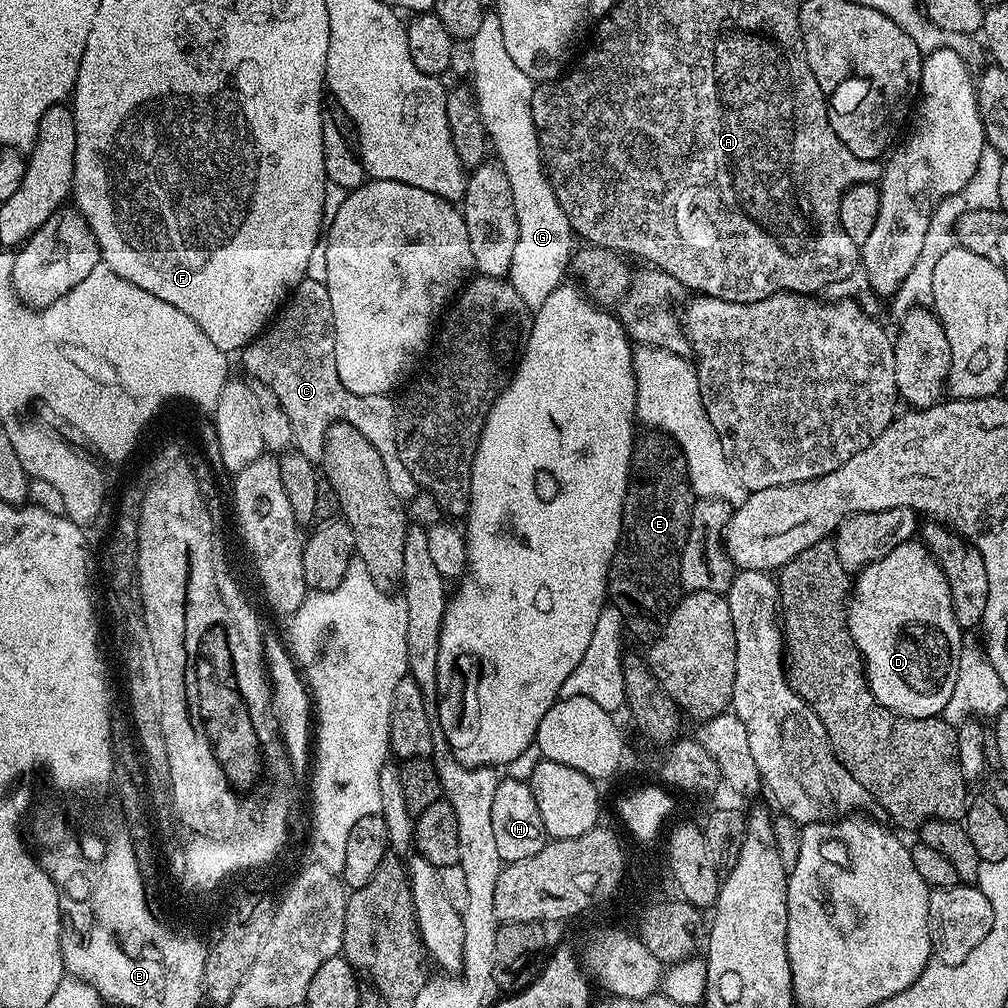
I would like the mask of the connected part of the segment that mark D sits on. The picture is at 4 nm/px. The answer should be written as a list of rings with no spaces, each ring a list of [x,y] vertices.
[[[916,538],[902,542],[902,546],[894,546],[894,550],[890,550],[890,554],[886,554],[886,558],[882,558],[855,573],[854,587],[848,605],[848,625],[860,655],[864,657],[864,671],[868,678],[868,685],[878,703],[886,706],[892,712],[898,713],[899,716],[909,716],[910,718],[930,718],[931,716],[940,716],[943,713],[946,702],[950,702],[954,682],[958,679],[958,654],[962,647],[962,630],[954,618],[954,606],[950,598],[950,586],[946,582],[946,574],[940,568],[940,563],[937,562],[936,557],[928,551],[927,544]]]

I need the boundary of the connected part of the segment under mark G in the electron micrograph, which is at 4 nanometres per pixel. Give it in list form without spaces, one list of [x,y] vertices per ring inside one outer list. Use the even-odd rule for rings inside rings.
[[[495,10],[485,11],[482,23],[478,25],[478,34],[470,42],[472,48],[472,84],[471,91],[476,98],[476,106],[488,133],[491,151],[495,159],[504,168],[506,178],[510,178],[510,190],[514,194],[514,210],[518,218],[518,240],[514,246],[514,258],[510,262],[507,279],[518,290],[522,302],[530,309],[538,309],[552,291],[565,279],[570,268],[570,257],[574,251],[574,233],[562,206],[558,206],[558,198],[552,189],[552,181],[544,171],[544,162],[540,159],[540,139],[532,117],[532,89],[534,82],[510,58],[506,51],[506,42],[502,42],[502,22]]]

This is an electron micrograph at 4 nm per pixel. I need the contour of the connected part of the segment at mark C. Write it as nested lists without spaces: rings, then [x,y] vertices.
[[[303,279],[292,289],[287,300],[277,311],[268,327],[247,344],[239,353],[238,359],[244,368],[257,381],[257,385],[268,388],[282,402],[282,410],[286,410],[286,418],[290,418],[292,438],[295,451],[305,459],[316,462],[324,454],[324,435],[332,424],[341,422],[354,426],[360,431],[378,454],[382,454],[382,466],[386,466],[386,478],[390,482],[390,490],[394,490],[396,499],[408,502],[418,489],[410,470],[402,466],[402,458],[398,458],[398,442],[396,441],[396,404],[391,395],[355,396],[338,378],[338,366],[334,362],[334,314],[330,310],[330,294],[322,281]]]

